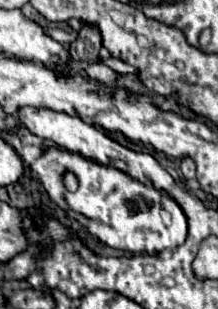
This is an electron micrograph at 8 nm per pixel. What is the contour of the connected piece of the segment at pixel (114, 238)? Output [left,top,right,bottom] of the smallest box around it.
[31,147,187,253]

